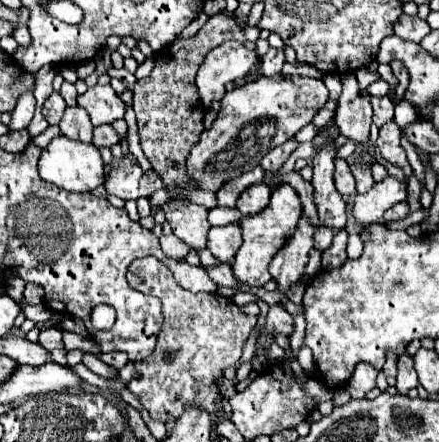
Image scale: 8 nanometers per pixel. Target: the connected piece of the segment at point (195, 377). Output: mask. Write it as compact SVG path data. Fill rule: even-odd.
M154 256L134 260L128 266L126 280L132 288L160 298L164 312L164 324L154 352L146 360L134 364L138 376L128 384L132 394L136 394L150 416L160 422L174 422L184 412L186 402L206 408L212 422L216 420L218 402L218 418L224 420L216 378L222 376L222 368L234 366L240 360L242 344L256 326L256 316L244 314L230 298L220 294L192 294L184 290L174 280L168 266Z

